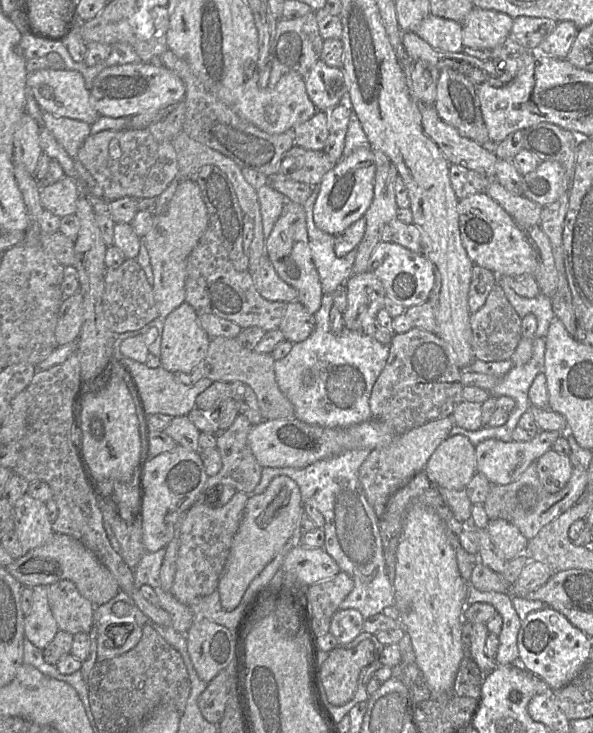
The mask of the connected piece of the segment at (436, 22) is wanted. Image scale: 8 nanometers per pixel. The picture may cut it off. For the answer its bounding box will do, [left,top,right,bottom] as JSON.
[415,16,462,52]

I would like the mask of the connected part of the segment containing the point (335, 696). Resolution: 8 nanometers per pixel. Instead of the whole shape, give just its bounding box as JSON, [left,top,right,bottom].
[317,641,374,706]

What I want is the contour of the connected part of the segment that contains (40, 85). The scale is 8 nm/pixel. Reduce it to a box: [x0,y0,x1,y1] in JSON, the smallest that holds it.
[26,69,100,124]

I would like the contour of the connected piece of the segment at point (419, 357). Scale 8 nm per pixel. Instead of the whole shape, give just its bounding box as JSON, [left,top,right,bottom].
[369,327,464,437]

